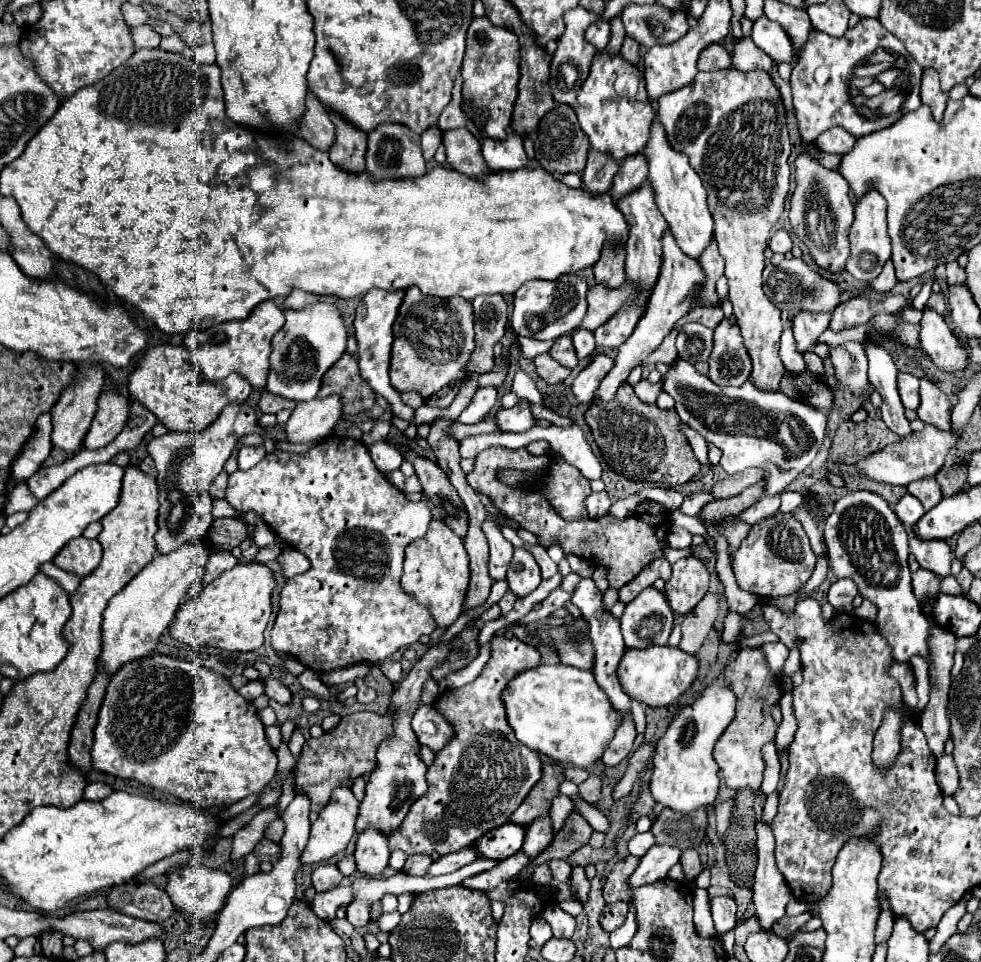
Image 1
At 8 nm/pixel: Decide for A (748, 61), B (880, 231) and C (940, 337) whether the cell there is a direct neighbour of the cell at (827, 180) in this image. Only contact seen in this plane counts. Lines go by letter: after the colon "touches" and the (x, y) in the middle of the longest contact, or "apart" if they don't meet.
A: apart
B: touches (848, 235)
C: apart

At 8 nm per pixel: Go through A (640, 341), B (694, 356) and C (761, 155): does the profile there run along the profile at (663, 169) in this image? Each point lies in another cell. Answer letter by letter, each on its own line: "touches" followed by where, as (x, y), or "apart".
A: touches (679, 245)
B: apart
C: touches (691, 166)

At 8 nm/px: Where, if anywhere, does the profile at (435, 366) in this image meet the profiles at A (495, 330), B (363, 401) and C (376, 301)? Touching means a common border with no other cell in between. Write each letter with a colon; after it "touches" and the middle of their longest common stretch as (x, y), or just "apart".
A: touches (473, 339)
B: apart
C: touches (392, 344)

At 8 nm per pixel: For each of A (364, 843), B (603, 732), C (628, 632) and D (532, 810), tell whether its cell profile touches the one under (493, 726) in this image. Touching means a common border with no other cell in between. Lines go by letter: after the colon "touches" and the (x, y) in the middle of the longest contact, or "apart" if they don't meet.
A: touches (387, 844)
B: touches (506, 712)
C: apart
D: touches (527, 793)

